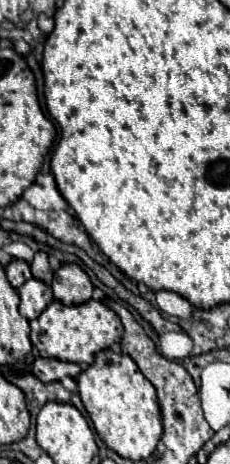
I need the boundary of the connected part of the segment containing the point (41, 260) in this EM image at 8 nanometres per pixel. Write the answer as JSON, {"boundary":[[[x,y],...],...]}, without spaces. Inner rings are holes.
{"boundary":[[[37,251],[33,261],[31,261],[31,273],[33,277],[45,281],[45,283],[51,283],[53,279],[53,269],[49,265],[49,255],[45,251]]]}

